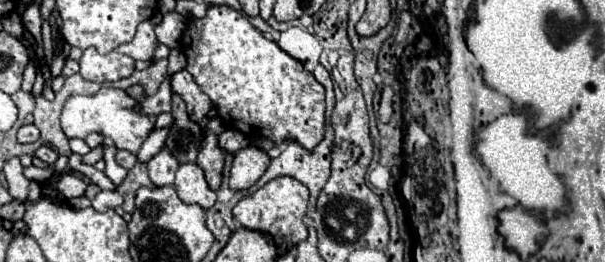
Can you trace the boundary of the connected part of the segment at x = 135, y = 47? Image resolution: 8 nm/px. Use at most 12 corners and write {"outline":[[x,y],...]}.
{"outline":[[141,22],[135,38],[117,50],[133,60],[151,60],[155,26]]}

